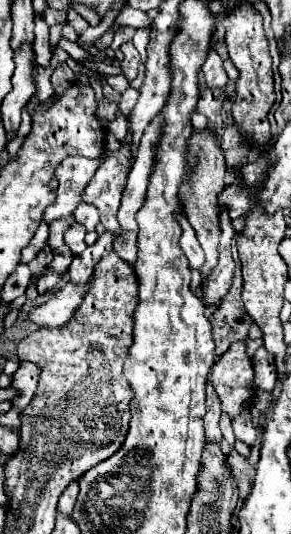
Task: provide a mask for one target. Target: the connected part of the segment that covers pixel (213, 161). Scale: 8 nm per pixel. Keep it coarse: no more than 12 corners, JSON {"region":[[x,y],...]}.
{"region":[[215,133],[189,139],[185,217],[205,251],[203,283],[219,261],[225,157]]}

